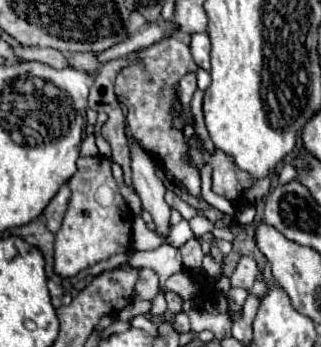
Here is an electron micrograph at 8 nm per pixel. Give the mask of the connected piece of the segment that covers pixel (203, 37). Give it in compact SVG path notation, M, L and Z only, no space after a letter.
M206 32L194 34L194 36L192 36L190 50L192 50L194 62L196 62L202 70L208 72L208 70L210 70L210 40L208 40L208 34L206 34Z

